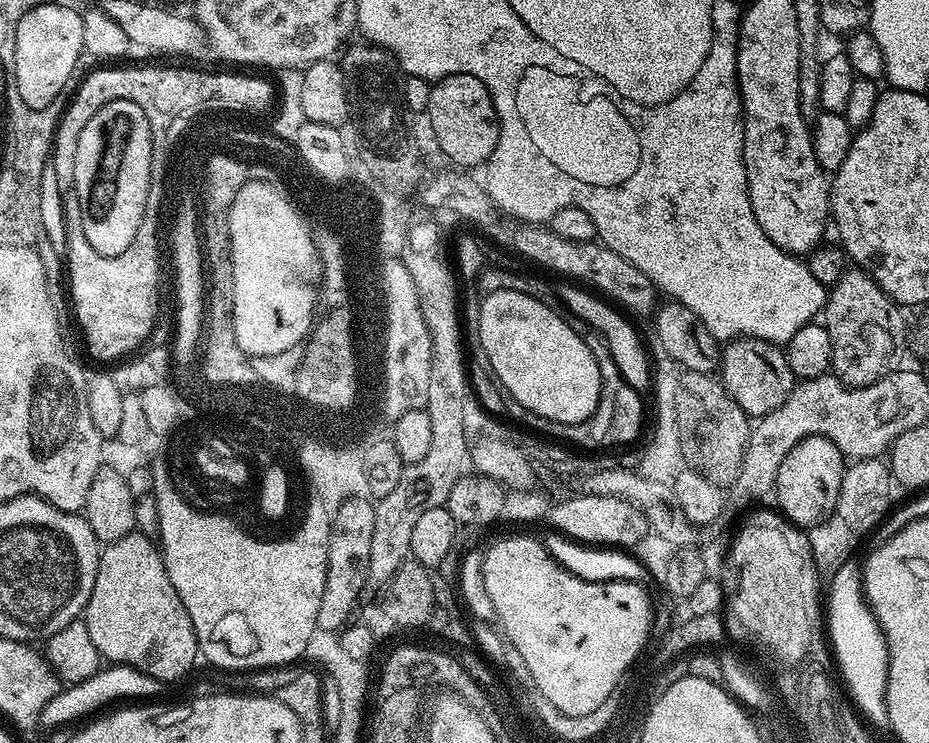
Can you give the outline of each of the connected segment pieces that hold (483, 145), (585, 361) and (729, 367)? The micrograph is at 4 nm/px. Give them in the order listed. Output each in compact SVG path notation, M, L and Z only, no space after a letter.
M443 76L431 85L430 94L432 121L435 124L432 132L438 132L439 151L455 159L467 168L477 168L489 158L497 138L496 124L492 122L492 106L488 102L487 93L476 80L465 76Z
M500 289L487 293L479 303L478 328L481 330L482 347L486 350L490 371L499 380L499 387L526 410L542 418L564 423L580 423L588 418L599 404L598 363L583 338L566 324L563 315L517 290Z
M742 336L723 345L718 379L730 398L734 398L734 402L738 402L750 418L759 418L778 410L798 383L798 377L788 365L785 349L768 340L756 340L753 336Z

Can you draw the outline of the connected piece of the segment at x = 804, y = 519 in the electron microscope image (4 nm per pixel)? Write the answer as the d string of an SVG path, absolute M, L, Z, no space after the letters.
M810 436L799 441L778 468L774 500L776 504L780 503L779 511L797 526L822 523L836 511L845 467L846 457L834 442L822 436Z

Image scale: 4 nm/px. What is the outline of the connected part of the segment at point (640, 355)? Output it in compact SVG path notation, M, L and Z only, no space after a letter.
M560 282L555 285L555 289L563 311L582 318L583 322L588 323L606 340L606 344L610 348L610 355L614 358L615 365L618 366L618 373L626 383L638 393L647 393L647 388L649 391L653 387L654 373L652 374L652 364L648 361L648 352L644 349L644 344L640 341L635 326L631 324L633 321L615 303L609 302L603 295L589 290L579 283Z

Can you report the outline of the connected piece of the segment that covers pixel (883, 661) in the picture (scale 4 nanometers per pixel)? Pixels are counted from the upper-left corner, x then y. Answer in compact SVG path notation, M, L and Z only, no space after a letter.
M848 559L829 579L830 592L826 594L826 612L828 608L828 628L832 646L836 654L836 660L844 676L844 680L852 694L851 699L855 709L876 726L887 727L889 725L889 712L887 702L888 692L888 643L884 632L880 628L871 607L866 601L866 593L863 588L863 571L857 559Z

